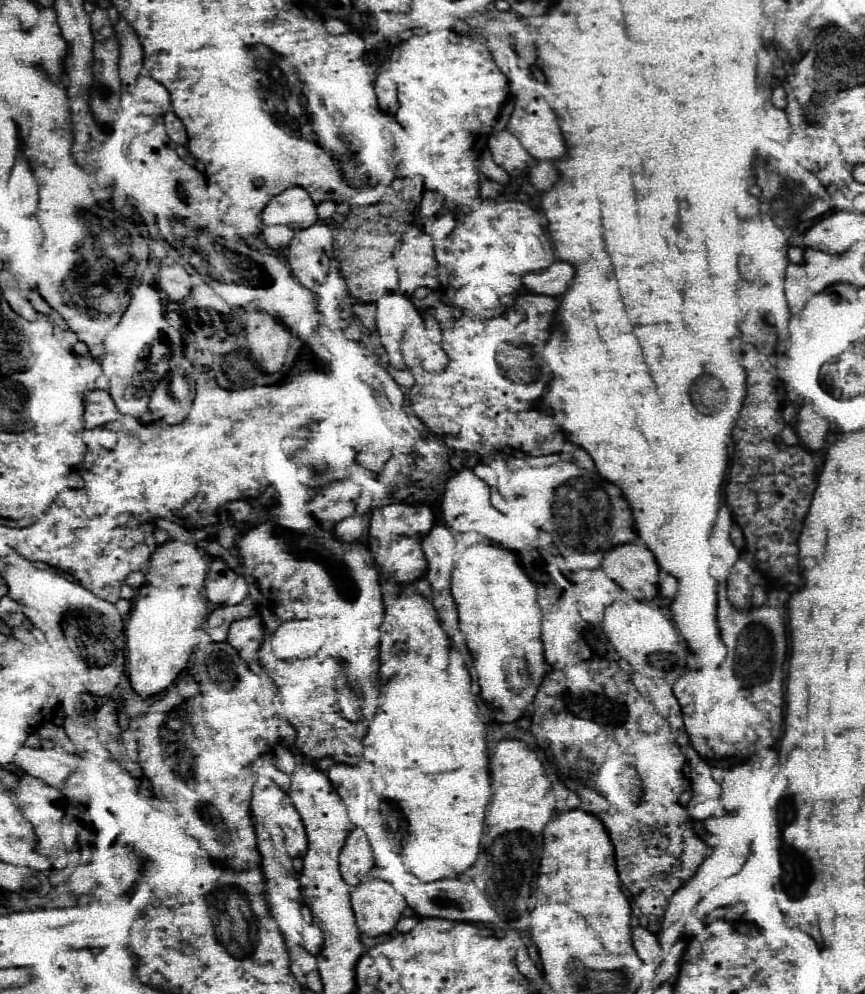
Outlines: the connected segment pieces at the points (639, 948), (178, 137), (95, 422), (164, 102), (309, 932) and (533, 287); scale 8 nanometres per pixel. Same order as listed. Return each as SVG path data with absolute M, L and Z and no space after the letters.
M633 927L631 929L631 945L633 945L635 955L643 963L657 963L661 959L661 945L659 945L659 941L655 939L655 935L645 931L643 927Z
M169 109L167 113L165 113L165 131L167 131L167 135L175 141L175 143L185 143L187 141L187 129L185 129L185 125L179 121L179 117L175 115L175 111L173 109Z
M93 389L87 393L85 397L85 427L87 429L107 427L109 423L117 419L119 419L117 407L107 391Z
M151 75L139 77L133 97L143 107L143 113L149 113L149 115L163 115L167 111L167 105L171 103L169 91L159 81L155 81Z
M309 925L309 927L303 931L303 935L301 935L301 943L303 943L303 947L305 947L309 953L313 953L313 955L319 953L321 939L323 939L323 933L319 931L317 925Z
M557 261L547 269L525 273L521 277L521 285L529 293L557 297L565 289L565 285L571 281L571 277L573 277L573 265Z

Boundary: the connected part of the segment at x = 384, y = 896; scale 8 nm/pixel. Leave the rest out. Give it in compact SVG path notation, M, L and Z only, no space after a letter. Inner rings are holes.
M365 877L353 889L353 909L357 925L367 935L383 935L395 927L405 909L405 899L383 879Z

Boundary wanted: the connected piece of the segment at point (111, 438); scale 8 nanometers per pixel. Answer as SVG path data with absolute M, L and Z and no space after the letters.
M101 429L101 435L99 435L99 445L107 451L111 451L115 445L117 445L117 433L111 431L111 429Z

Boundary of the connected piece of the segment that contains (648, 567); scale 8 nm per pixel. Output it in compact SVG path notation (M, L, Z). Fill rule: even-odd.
M639 541L617 543L611 547L603 555L599 569L637 599L651 599L655 595L655 579L659 569L653 553Z

